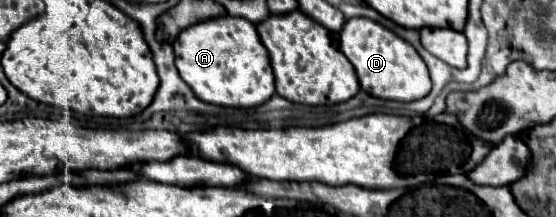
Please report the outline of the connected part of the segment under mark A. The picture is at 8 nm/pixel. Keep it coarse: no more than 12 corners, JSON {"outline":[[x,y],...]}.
{"outline":[[242,17],[196,23],[174,41],[194,95],[256,107],[274,73]]}

